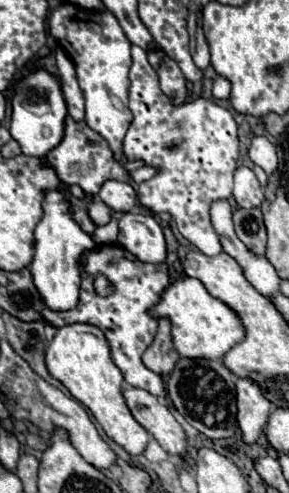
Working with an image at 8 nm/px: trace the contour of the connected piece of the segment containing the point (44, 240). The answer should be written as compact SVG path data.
M49 191L45 195L43 211L45 211L45 215L35 229L35 257L33 257L29 269L31 269L31 275L33 275L33 283L35 283L37 291L41 293L41 301L45 301L45 305L53 311L69 311L79 301L79 283L81 283L81 263L79 263L79 259L81 259L85 249L95 247L95 241L71 219L69 201L65 199L65 195L61 191Z

